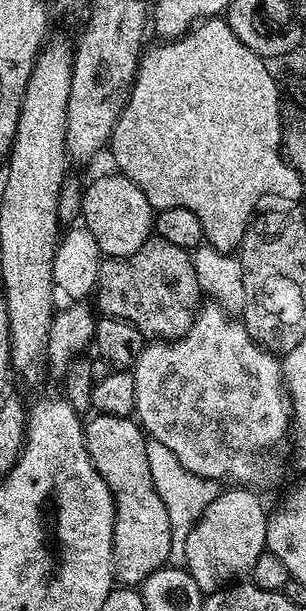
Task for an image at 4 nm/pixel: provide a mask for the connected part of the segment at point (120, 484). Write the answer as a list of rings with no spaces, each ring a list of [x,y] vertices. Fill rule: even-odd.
[[[92,414],[86,420],[83,432],[89,457],[97,473],[101,473],[105,485],[109,485],[109,493],[115,502],[115,524],[113,525],[115,578],[120,584],[138,588],[157,569],[168,566],[171,557],[169,513],[165,513],[165,505],[161,502],[161,497],[157,497],[157,489],[153,485],[153,473],[149,473],[148,436],[134,418],[126,419],[96,414]]]

